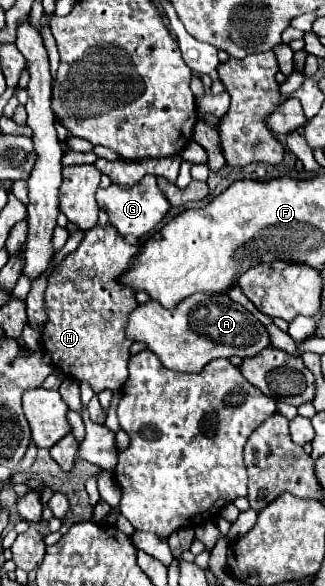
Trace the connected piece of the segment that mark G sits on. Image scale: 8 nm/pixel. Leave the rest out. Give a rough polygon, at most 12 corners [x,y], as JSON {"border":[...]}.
{"border":[[155,176],[97,190],[125,238],[145,236],[171,208]]}

